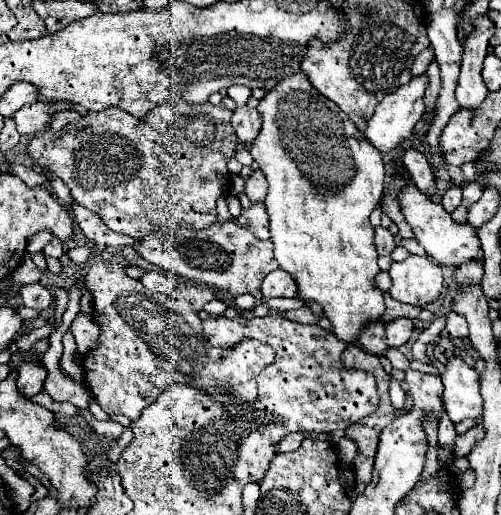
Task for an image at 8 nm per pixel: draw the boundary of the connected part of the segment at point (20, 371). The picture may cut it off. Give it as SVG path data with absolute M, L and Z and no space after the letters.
M21 361L17 367L17 389L23 397L31 397L43 389L47 369L39 361Z

